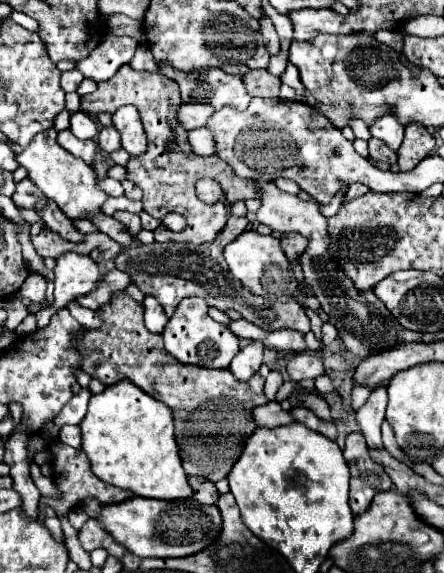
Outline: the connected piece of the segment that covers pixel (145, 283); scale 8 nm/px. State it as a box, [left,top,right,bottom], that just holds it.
[116,214,310,334]

